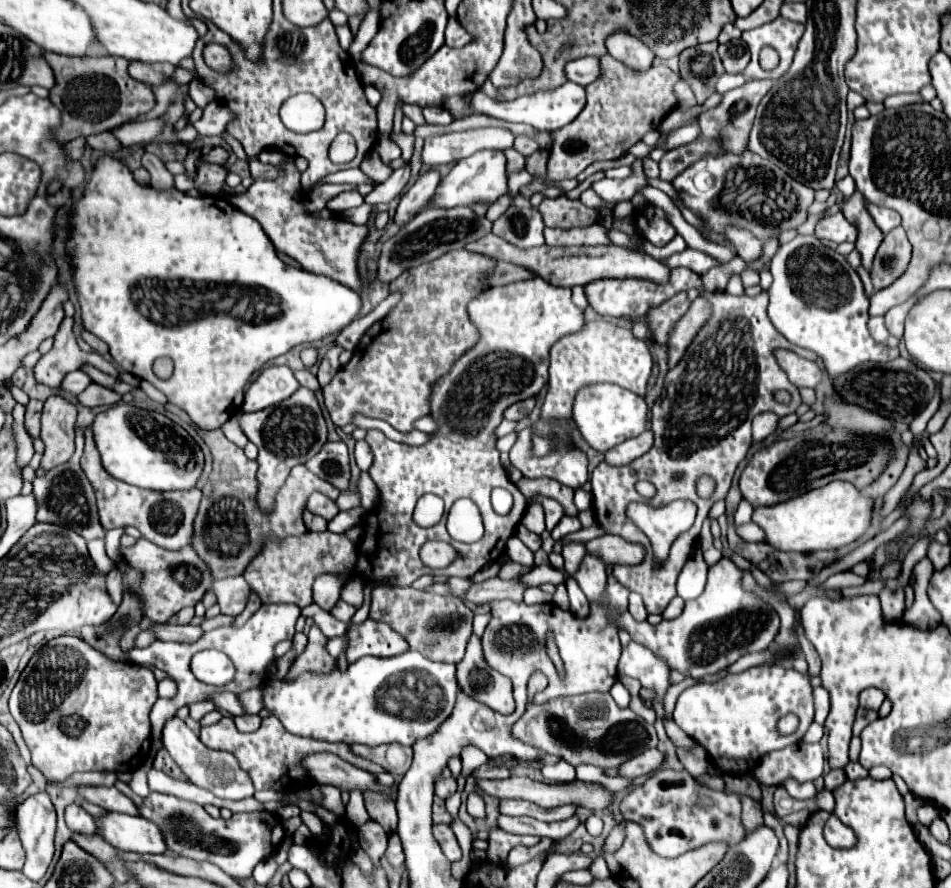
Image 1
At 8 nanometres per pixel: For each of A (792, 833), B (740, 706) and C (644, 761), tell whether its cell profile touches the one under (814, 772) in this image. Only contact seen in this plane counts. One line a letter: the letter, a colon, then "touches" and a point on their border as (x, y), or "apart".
A: apart
B: touches (772, 752)
C: apart

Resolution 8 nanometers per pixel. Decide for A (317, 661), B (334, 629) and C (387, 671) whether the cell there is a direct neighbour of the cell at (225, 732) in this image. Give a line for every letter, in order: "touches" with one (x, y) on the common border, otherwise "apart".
A: apart
B: apart
C: touches (304, 735)

